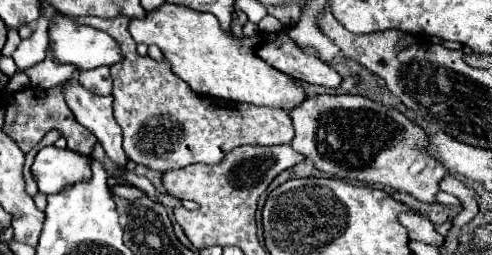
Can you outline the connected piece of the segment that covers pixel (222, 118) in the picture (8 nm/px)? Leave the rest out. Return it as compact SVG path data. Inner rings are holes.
M118 16L118 20L102 20L102 18L76 18L76 24L94 26L98 30L108 32L122 44L122 52L126 54L126 60L122 64L114 64L110 68L112 80L114 80L114 116L124 132L124 148L126 156L142 164L150 170L168 172L176 168L184 168L188 164L218 164L224 154L228 154L232 148L242 144L258 144L258 146L274 146L274 144L286 144L294 138L294 126L290 116L286 112L278 112L276 108L254 108L252 104L226 104L226 100L214 100L212 96L198 96L190 90L186 82L182 82L170 68L168 60L156 62L150 54L140 56L136 52L136 42L132 40L128 32L128 20L124 16Z

